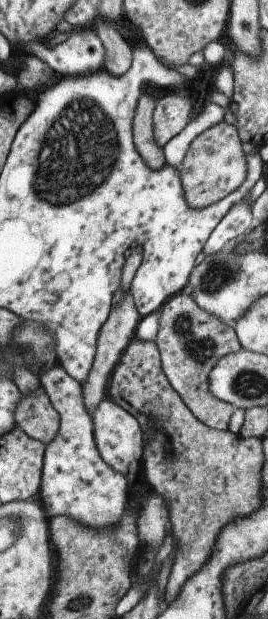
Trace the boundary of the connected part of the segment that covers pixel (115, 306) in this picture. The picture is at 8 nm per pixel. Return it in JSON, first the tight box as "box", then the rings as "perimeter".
{"box":[82,292,140,413],"perimeter":[[[131,292],[119,293],[112,303],[108,318],[101,326],[98,333],[96,354],[92,368],[90,369],[87,381],[82,387],[85,407],[89,413],[95,409],[96,405],[107,397],[108,383],[115,364],[118,363],[119,356],[124,352],[130,339],[134,337],[137,324],[140,322],[139,312],[136,310]]]}

